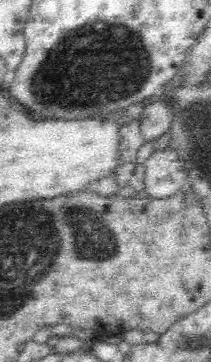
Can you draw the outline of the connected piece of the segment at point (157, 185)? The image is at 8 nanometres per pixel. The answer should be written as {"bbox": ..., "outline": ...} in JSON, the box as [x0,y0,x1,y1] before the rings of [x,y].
{"bbox":[144,150,187,198],"outline":[[[156,150],[144,165],[144,191],[152,198],[170,198],[187,182],[176,152]]]}

